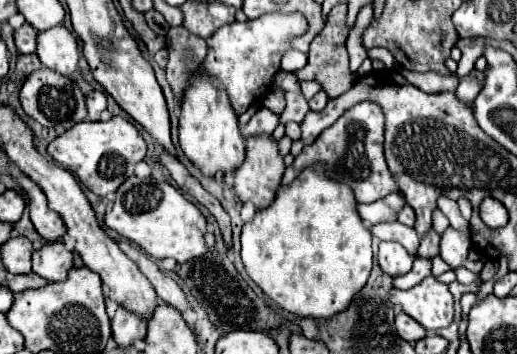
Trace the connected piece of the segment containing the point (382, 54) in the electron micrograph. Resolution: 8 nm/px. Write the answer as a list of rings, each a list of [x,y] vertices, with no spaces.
[[[374,47],[374,49],[370,49],[368,51],[368,57],[372,59],[372,61],[382,61],[384,65],[386,65],[386,69],[394,69],[396,67],[396,61],[394,61],[394,57],[392,57],[392,53],[388,51],[388,49],[384,49],[384,47]]]

